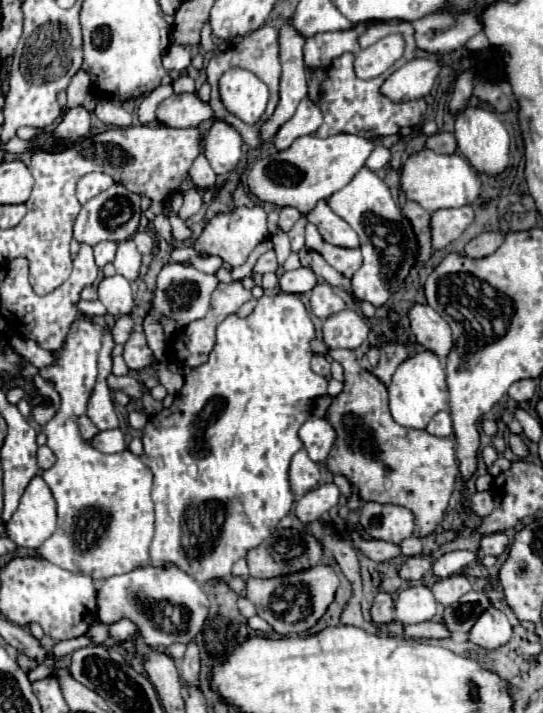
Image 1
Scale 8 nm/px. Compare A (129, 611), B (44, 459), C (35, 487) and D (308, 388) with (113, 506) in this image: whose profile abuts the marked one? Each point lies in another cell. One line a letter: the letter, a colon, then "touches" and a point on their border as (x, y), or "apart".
A: touches (124, 573)
B: touches (55, 458)
C: touches (56, 508)
D: touches (154, 506)

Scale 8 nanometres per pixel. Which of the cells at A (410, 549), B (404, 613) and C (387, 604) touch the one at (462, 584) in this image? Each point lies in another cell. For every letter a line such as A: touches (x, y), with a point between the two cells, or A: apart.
A: apart
B: touches (434, 595)
C: apart

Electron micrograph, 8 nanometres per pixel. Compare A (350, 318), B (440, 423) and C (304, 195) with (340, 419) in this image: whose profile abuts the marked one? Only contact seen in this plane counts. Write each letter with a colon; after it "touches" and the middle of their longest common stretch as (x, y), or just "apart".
A: touches (342, 348)
B: touches (437, 435)
C: apart

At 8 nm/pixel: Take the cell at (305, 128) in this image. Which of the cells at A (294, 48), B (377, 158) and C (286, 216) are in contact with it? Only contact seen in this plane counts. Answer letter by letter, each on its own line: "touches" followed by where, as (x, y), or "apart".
A: touches (288, 119)
B: apart
C: apart

